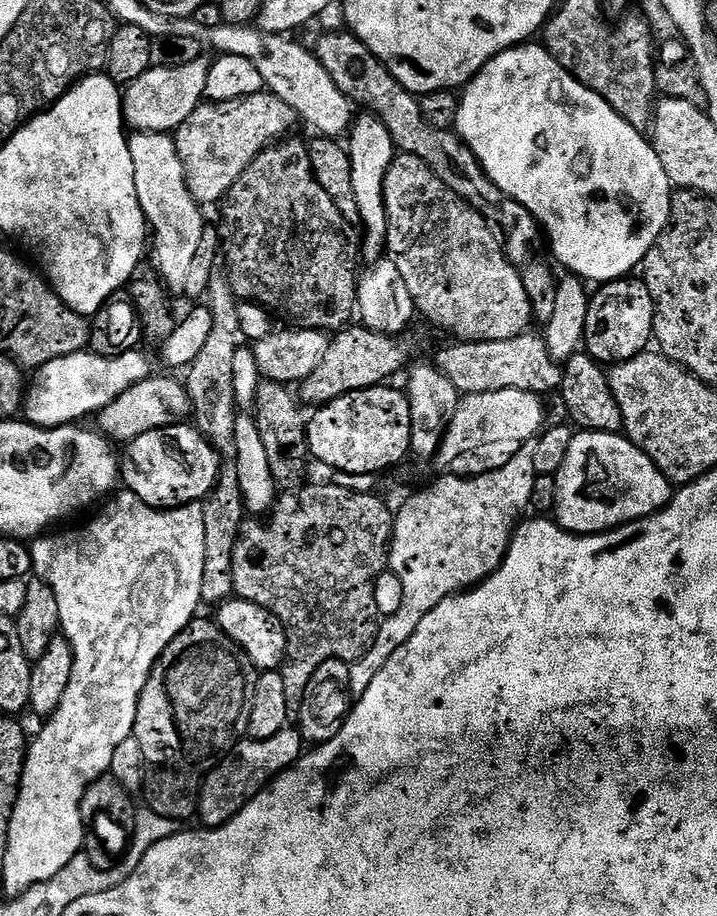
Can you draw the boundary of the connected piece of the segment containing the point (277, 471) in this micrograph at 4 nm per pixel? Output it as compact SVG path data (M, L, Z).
M264 380L256 391L253 404L254 417L268 455L270 472L275 483L285 491L295 491L305 483L304 478L308 472L308 464L310 465L307 421L298 408L299 401L290 392L287 385Z

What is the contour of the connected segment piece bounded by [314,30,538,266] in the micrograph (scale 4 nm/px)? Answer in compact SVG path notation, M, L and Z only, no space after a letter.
M347 30L335 34L321 35L321 40L314 46L318 62L326 68L327 74L337 84L338 90L353 105L361 104L365 113L378 117L382 126L390 130L390 138L397 149L405 156L422 158L432 173L448 189L475 208L489 225L498 233L499 239L506 245L506 255L513 264L520 266L529 259L528 244L536 240L538 225L536 219L527 210L502 194L494 186L488 175L480 169L479 162L464 141L455 131L432 128L422 118L419 99L407 92L390 74L390 70L368 49L357 36Z

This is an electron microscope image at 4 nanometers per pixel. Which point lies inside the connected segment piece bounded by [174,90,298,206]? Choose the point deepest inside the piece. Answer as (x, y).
(218, 141)

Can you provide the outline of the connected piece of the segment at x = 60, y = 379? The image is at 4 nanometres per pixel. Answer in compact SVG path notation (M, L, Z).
M91 350L66 354L66 358L54 358L54 362L46 362L41 368L35 369L33 378L27 385L22 405L22 416L25 421L39 428L63 428L75 425L83 416L95 417L114 398L126 394L130 386L148 379L153 375L154 368L148 365L148 360L143 356L143 351L133 350L121 356L100 356Z

